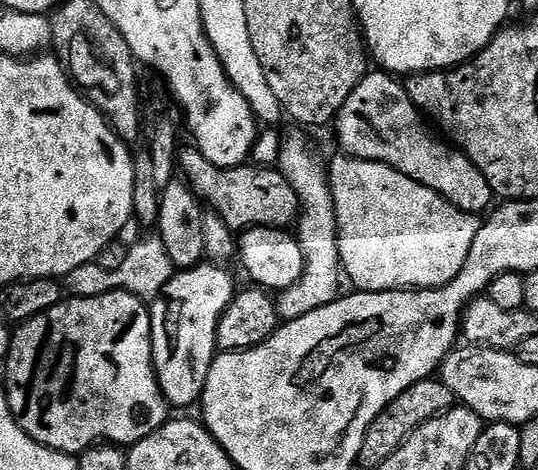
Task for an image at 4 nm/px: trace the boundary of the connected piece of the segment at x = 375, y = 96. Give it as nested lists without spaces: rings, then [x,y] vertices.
[[[372,71],[361,79],[354,91],[350,91],[350,99],[342,103],[334,122],[336,137],[344,148],[341,150],[350,158],[389,165],[424,184],[463,212],[483,214],[494,201],[488,180],[469,157],[449,147],[439,136],[428,134],[429,126],[422,120],[420,110],[409,101],[407,88],[396,81],[399,80],[387,72]]]

